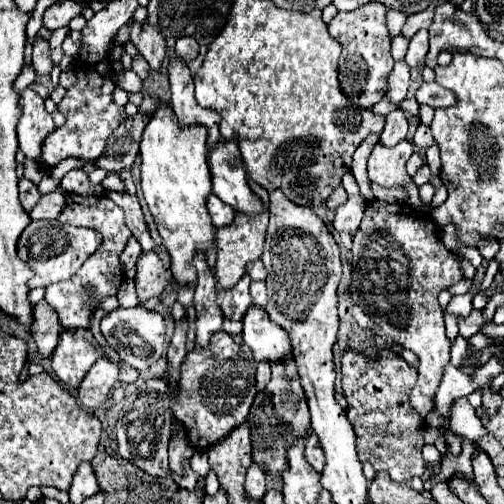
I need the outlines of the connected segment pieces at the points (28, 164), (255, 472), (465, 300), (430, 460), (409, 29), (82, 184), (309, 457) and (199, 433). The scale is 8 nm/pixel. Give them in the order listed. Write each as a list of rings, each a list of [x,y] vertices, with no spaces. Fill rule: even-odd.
[[[24,161],[24,177],[28,179],[28,181],[32,181],[34,185],[38,185],[40,183],[40,179],[42,179],[42,175],[44,175],[44,171],[42,171],[42,167],[38,165],[38,163],[34,163],[34,161]]]
[[[252,463],[246,473],[246,495],[262,499],[266,493],[266,473],[258,463]]]
[[[472,293],[452,297],[444,311],[446,335],[450,337],[450,341],[454,341],[454,337],[459,335],[458,317],[466,317],[472,309]]]
[[[425,444],[422,448],[422,457],[429,465],[428,470],[424,472],[421,479],[423,482],[427,481],[434,471],[434,466],[438,463],[441,454],[434,444]]]
[[[432,1],[432,3],[428,5],[428,9],[424,9],[424,11],[420,11],[420,13],[414,13],[414,15],[410,15],[410,17],[406,19],[406,23],[404,23],[401,31],[406,38],[411,39],[412,35],[414,35],[418,29],[424,29],[424,27],[430,27],[430,25],[432,25],[434,9],[438,7],[438,3],[440,3],[440,1]]]
[[[72,169],[62,177],[60,187],[67,193],[73,193],[82,196],[102,196],[105,189],[100,185],[91,185],[88,181],[88,175],[82,169]]]
[[[310,435],[306,441],[306,461],[314,467],[314,471],[322,471],[324,465],[324,457],[322,457],[322,447],[318,445],[318,437]]]
[[[218,331],[210,337],[208,347],[194,347],[182,361],[180,367],[180,379],[178,379],[178,387],[172,389],[168,385],[166,375],[162,375],[164,383],[166,383],[166,391],[172,399],[172,413],[178,421],[184,423],[186,427],[186,435],[190,439],[190,443],[198,449],[208,449],[210,445],[214,445],[216,441],[220,441],[222,437],[226,437],[236,425],[240,425],[242,421],[246,421],[248,411],[252,407],[252,401],[256,397],[256,361],[250,353],[250,347],[236,341],[234,337],[230,337],[226,331]]]

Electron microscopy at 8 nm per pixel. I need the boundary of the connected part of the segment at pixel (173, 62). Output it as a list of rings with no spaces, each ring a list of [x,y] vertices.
[[[168,59],[168,77],[170,77],[170,91],[172,91],[172,109],[182,121],[182,125],[192,125],[192,123],[202,123],[208,129],[208,149],[220,141],[220,115],[214,109],[200,107],[194,101],[194,83],[188,65],[180,59]]]

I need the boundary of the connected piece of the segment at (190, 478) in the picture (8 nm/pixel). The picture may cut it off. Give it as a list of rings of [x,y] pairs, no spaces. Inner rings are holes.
[[[188,461],[184,463],[184,475],[172,473],[172,477],[174,477],[174,481],[176,481],[182,489],[188,489],[188,491],[194,491],[194,489],[198,489],[198,487],[204,487],[204,479],[190,469],[190,463],[188,463]]]

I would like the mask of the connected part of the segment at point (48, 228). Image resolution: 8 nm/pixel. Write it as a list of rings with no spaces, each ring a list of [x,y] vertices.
[[[32,221],[18,243],[18,255],[22,257],[22,261],[26,261],[32,269],[34,269],[34,279],[30,281],[30,287],[48,287],[52,283],[58,283],[62,279],[70,279],[86,261],[86,257],[90,257],[90,253],[94,253],[94,249],[98,249],[98,245],[102,243],[102,235],[94,229],[84,229],[84,227],[72,227],[72,225],[64,225],[60,221]]]

